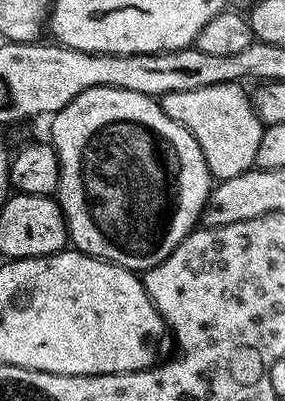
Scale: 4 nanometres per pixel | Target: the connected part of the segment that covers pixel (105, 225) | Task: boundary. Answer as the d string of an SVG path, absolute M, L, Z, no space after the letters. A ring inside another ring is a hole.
M86 89L77 91L77 95L65 99L65 103L58 105L50 117L49 144L55 151L59 176L62 178L57 189L57 194L59 193L57 204L63 212L70 248L79 256L88 257L90 261L96 261L98 265L111 265L123 273L142 275L164 261L173 251L173 247L177 247L177 243L184 241L204 220L207 202L210 201L213 192L213 178L205 171L205 163L201 159L201 151L197 151L197 143L193 143L193 139L189 139L189 135L185 135L181 127L165 119L165 115L154 100L124 93L108 93L105 89Z

